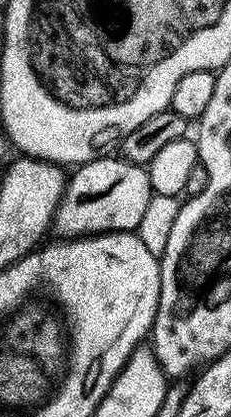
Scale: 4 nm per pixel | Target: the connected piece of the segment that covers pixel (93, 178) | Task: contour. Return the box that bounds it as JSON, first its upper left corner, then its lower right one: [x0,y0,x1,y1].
[51,155,154,238]

